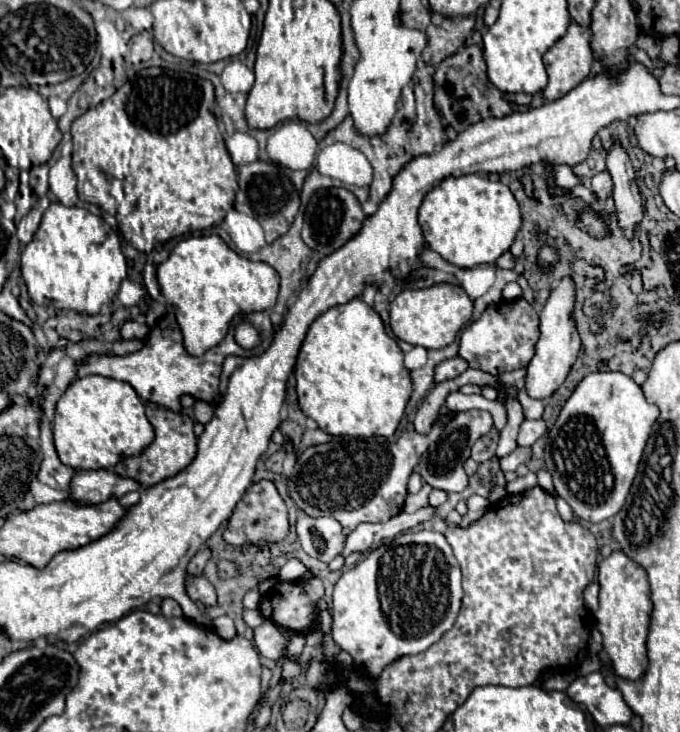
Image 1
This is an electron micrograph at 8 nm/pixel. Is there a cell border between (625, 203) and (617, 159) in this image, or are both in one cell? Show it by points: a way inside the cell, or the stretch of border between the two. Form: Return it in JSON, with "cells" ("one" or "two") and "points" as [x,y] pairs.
{"cells":"one","points":[[619,181]]}

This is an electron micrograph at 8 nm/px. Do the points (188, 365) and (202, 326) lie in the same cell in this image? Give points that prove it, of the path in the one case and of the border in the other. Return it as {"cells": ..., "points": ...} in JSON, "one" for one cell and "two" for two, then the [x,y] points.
{"cells":"two","points":[[171,311],[175,313],[176,320],[180,325],[186,350],[193,355],[202,355],[206,350],[217,346],[226,337],[229,327],[233,326]]}

